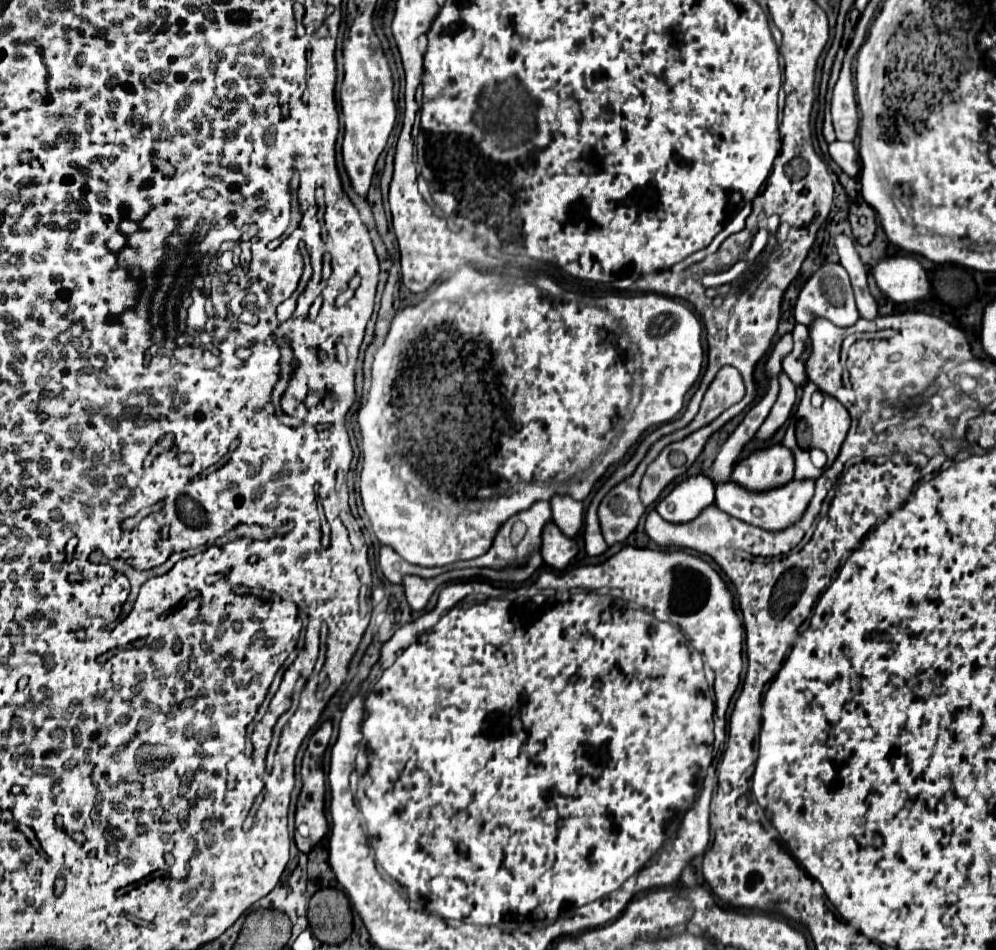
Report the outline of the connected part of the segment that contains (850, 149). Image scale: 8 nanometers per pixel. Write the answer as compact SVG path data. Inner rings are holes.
M832 142L830 156L848 176L856 176L860 172L860 154L852 142Z

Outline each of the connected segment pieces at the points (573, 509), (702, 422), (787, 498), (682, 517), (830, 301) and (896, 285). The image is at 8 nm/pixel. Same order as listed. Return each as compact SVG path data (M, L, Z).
M554 496L550 504L554 510L554 524L562 530L562 534L566 534L568 538L578 536L584 524L582 502L572 500L570 496Z
M724 366L718 372L718 376L714 378L714 382L710 384L710 388L702 400L698 416L692 420L690 426L686 426L688 436L692 432L700 430L702 426L708 426L710 422L714 422L730 406L738 404L744 398L744 394L746 394L746 388L744 388L740 372L736 368Z
M792 480L786 488L778 488L766 494L748 494L748 490L742 490L734 482L728 482L726 486L716 486L716 506L722 512L768 532L780 532L800 522L812 496L814 496L814 482L798 482L798 480Z
M698 474L680 482L666 498L656 504L656 512L672 524L692 522L702 510L714 504L714 484Z
M824 264L804 284L804 288L798 296L796 308L794 308L794 316L796 316L796 322L800 322L804 326L810 326L812 320L816 320L816 318L826 318L832 324L842 326L842 328L854 326L858 322L860 314L858 314L858 308L856 308L856 302L854 302L854 294L852 294L852 286L850 286L846 270L840 264Z
M912 256L882 258L872 268L872 276L878 288L894 302L914 302L930 292L926 272Z

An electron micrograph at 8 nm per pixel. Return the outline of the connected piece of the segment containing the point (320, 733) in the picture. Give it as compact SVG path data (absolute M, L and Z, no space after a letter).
M324 722L308 740L308 748L306 748L306 754L304 754L304 760L302 760L302 794L298 798L298 810L296 810L296 846L300 852L308 854L310 850L316 848L316 844L328 834L328 822L326 822L326 816L324 816L324 796L326 796L326 780L324 780L324 770L320 768L322 766L322 760L324 760L324 752L328 748L328 742L330 742L330 736L332 736L332 724L330 722Z

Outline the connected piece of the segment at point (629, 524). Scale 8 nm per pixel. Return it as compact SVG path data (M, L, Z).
M672 432L672 434L664 436L662 440L658 440L658 442L650 448L650 452L646 454L646 458L644 458L642 464L638 466L638 470L636 470L628 480L624 480L620 486L616 486L616 488L602 500L602 504L600 504L600 508L598 508L598 518L600 518L600 526L602 526L602 536L606 538L608 546L614 546L614 544L618 544L618 542L624 542L624 540L636 530L640 518L646 514L646 506L642 504L640 494L638 494L640 480L642 480L642 476L644 476L648 464L654 462L654 458L660 454L660 450L662 450L664 446L672 444L672 442L678 442L678 440L682 440L682 436L676 436L676 432Z

